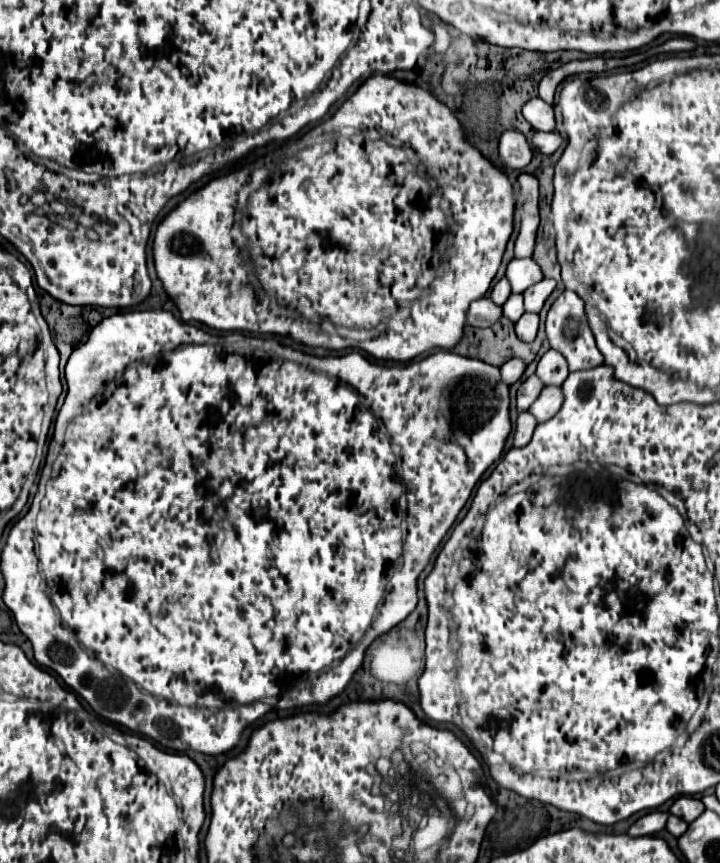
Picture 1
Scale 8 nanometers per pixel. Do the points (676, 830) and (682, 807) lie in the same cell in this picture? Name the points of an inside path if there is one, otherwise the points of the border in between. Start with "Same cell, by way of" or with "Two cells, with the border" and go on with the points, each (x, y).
Two cells, with the border (671, 814), (676, 815), (676, 817), (685, 819), (689, 824)

